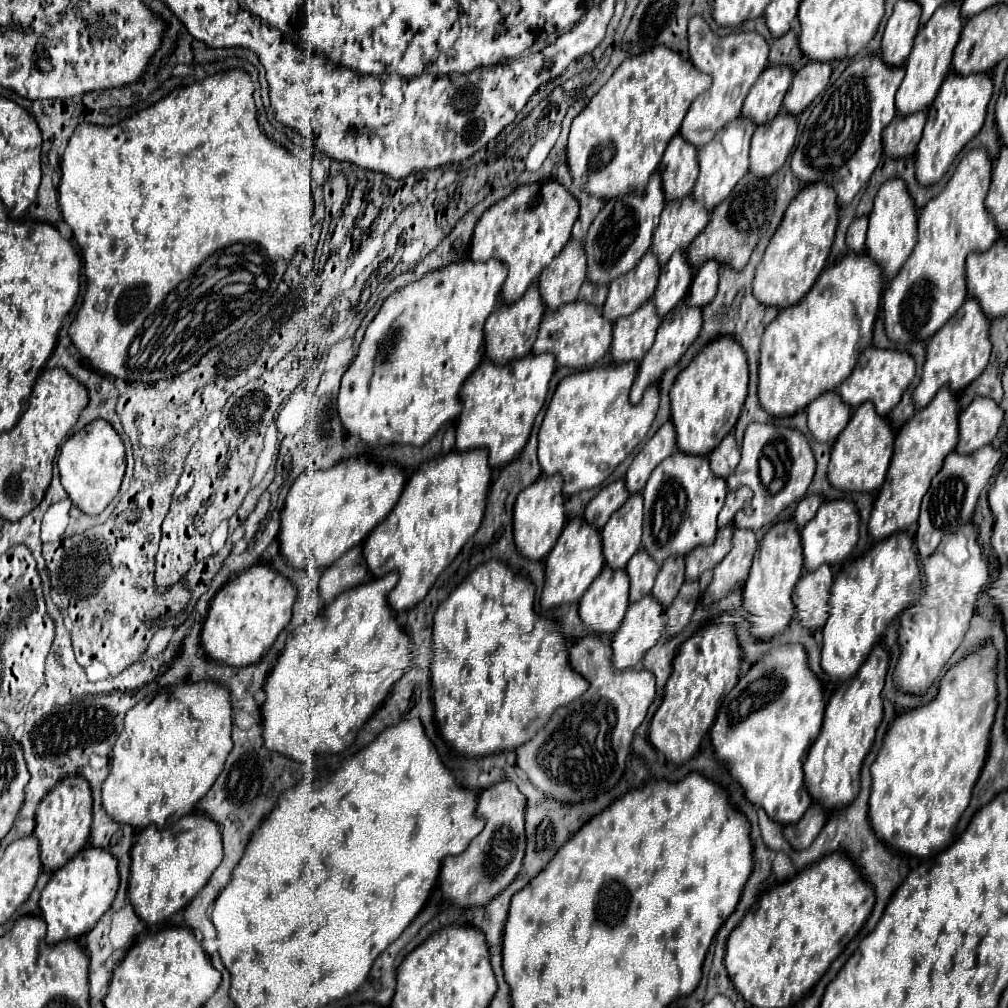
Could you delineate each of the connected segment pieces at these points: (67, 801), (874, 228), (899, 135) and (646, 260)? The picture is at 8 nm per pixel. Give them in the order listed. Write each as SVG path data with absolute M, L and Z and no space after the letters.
M82 775L62 779L36 809L36 829L34 835L40 841L40 859L44 869L56 871L68 859L72 859L88 841L92 823L92 795L90 785Z
M898 177L888 179L886 183L882 183L874 199L874 209L870 213L868 235L866 235L866 253L884 269L886 277L892 279L912 253L916 245L916 235L918 235L918 215L906 183Z
M918 111L912 115L898 115L882 133L884 155L888 157L914 155L924 123L926 123L926 111Z
M646 251L646 255L638 261L630 273L614 279L610 283L610 293L602 307L602 315L608 321L616 321L618 317L634 313L642 303L646 303L656 289L660 275L660 263L654 251Z

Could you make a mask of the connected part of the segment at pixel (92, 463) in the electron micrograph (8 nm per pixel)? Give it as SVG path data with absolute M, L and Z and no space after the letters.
M96 419L88 423L82 431L70 435L66 443L60 447L58 469L62 487L76 507L80 507L88 515L98 515L106 509L106 505L116 497L124 469L126 469L126 453L124 443L118 433L104 419Z

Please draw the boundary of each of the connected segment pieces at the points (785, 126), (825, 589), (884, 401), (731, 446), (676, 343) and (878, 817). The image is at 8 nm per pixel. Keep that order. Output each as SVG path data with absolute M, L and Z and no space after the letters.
M778 113L770 123L758 125L750 143L750 171L758 177L774 175L792 151L796 131L796 119L790 113Z
M830 565L818 567L818 571L804 571L794 589L796 613L804 627L810 631L822 627L828 619L828 597L832 587Z
M868 347L862 351L850 379L846 379L838 393L842 397L842 401L850 407L858 407L866 401L874 403L876 413L878 415L888 415L900 401L900 397L904 395L904 391L908 389L908 385L912 383L912 379L916 377L916 363L914 357L910 353L902 353L902 351L894 351L894 349L876 349L876 347Z
M732 433L726 435L726 439L722 439L722 443L710 453L708 459L710 459L712 471L718 477L726 479L730 473L734 473L736 465L740 463L740 447L738 447L734 435Z
M684 299L674 307L674 311L670 311L668 315L662 317L662 323L660 323L660 327L658 327L654 345L650 347L650 351L648 351L646 357L642 359L640 369L638 369L638 375L636 375L636 379L634 379L632 393L630 393L630 403L632 403L632 405L638 405L638 403L640 403L644 389L646 389L652 381L658 381L666 369L674 367L674 365L680 361L680 357L684 355L684 351L686 351L686 349L690 347L690 343L698 337L700 325L702 325L702 309L690 307L688 303L684 303Z
M990 639L978 647L976 651L968 653L966 657L962 657L952 669L946 671L946 675L942 677L940 681L940 687L938 687L938 695L926 703L926 705L920 705L920 707L914 707L910 711L904 711L896 717L896 721L892 723L890 731L886 733L884 737L884 745L882 749L878 751L878 757L876 761L872 763L870 767L870 773L872 773L872 791L870 791L870 823L872 823L872 829L874 833L878 835L878 839L882 839L888 847L894 847L898 851L904 851L904 853L910 853L910 855L916 855L916 857L934 857L938 855L940 851L944 851L948 845L950 845L950 839L952 839L952 831L960 819L960 815L964 813L964 809L968 807L970 803L970 793L972 793L972 787L984 767L984 761L986 761L986 755L988 755L988 743L990 743L990 729L992 729L992 723L994 723L994 715L996 715L996 709L998 709L998 689L996 689L996 661L998 661L998 653L994 651Z

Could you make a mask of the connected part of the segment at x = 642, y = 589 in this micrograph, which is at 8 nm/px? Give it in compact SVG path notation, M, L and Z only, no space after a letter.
M638 551L626 565L626 573L630 577L630 601L638 601L652 591L654 579L660 571L660 565L646 555L646 551Z

